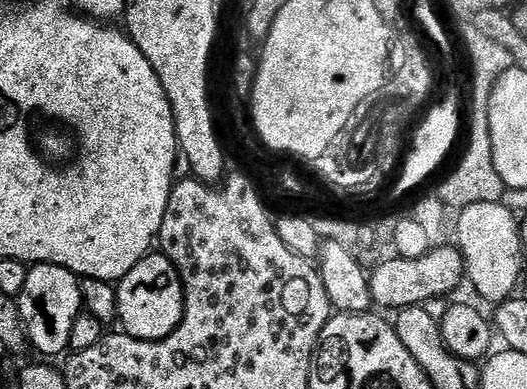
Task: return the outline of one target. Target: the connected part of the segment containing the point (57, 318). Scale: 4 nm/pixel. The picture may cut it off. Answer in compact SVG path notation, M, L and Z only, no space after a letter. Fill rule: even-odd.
M42 262L29 266L27 284L23 284L23 292L16 299L23 324L27 328L30 347L46 354L49 357L46 359L53 360L56 354L64 355L69 350L71 327L83 312L81 281L77 275L62 266Z

